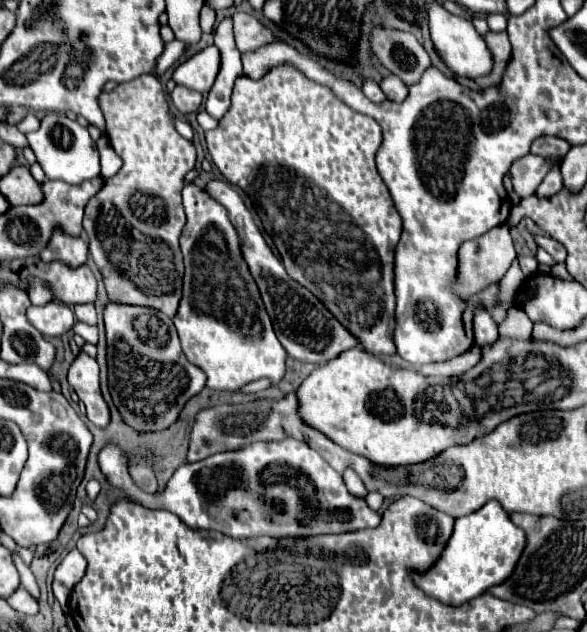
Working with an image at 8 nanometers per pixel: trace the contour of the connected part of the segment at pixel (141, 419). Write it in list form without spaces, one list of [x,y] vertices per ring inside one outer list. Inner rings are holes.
[[[108,303],[104,309],[108,339],[108,383],[112,399],[124,421],[138,431],[158,431],[170,427],[184,403],[206,385],[206,375],[188,363],[180,349],[180,339],[170,317],[152,307]]]

